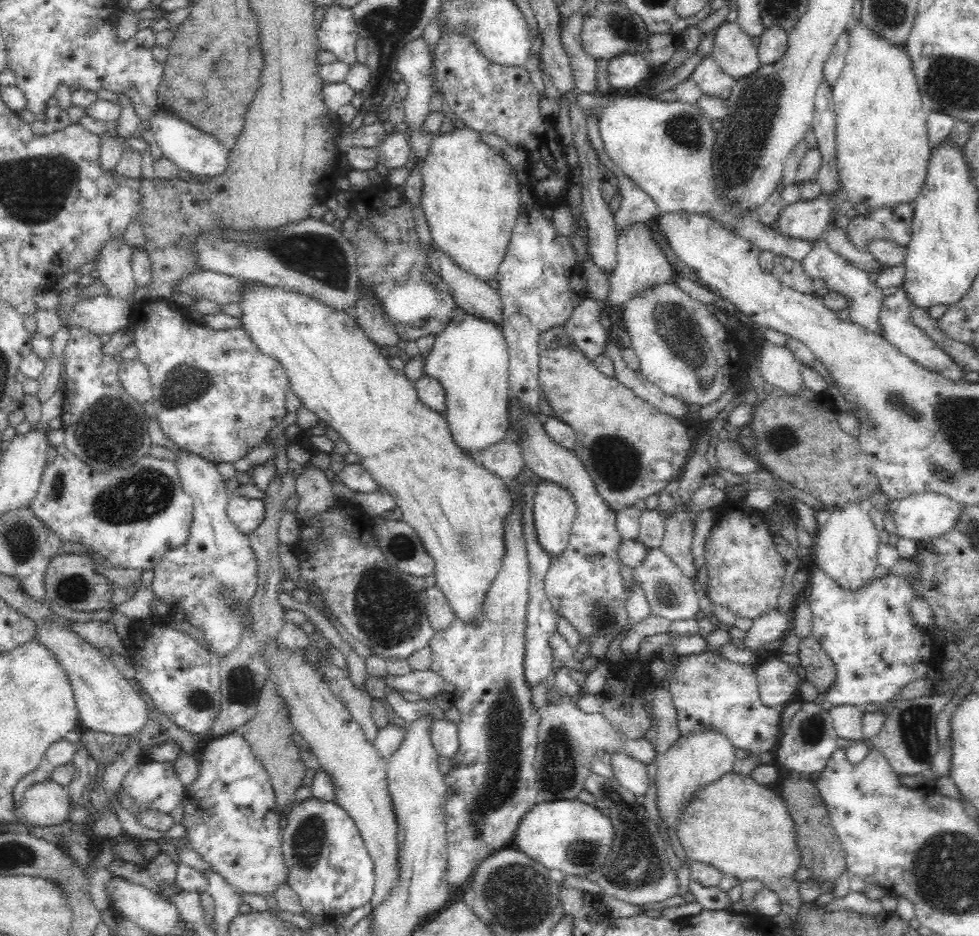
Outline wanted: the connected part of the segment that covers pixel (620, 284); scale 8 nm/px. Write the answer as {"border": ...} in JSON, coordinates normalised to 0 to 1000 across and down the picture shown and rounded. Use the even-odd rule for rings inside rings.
{"border":[[[653,237],[640,241],[631,249],[630,256],[630,283],[624,291],[622,298],[622,313],[618,322],[618,330],[631,329],[636,331],[640,323],[660,309],[668,304],[686,301],[691,286],[682,280],[676,271],[670,259],[666,255],[666,248],[660,243],[660,238]]]}

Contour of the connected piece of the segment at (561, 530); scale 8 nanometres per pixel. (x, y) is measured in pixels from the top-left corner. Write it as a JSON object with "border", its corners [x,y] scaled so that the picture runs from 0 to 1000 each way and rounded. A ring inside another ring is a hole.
{"border":[[[550,515],[544,535],[545,571],[562,596],[578,588],[588,551],[589,542],[580,524],[566,515]]]}

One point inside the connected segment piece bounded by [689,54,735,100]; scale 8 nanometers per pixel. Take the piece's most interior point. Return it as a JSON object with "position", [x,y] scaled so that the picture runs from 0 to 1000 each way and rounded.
{"position":[722,79]}

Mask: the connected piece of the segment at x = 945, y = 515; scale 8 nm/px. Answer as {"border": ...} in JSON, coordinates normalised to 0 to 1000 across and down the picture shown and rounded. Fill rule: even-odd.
{"border":[[[956,527],[930,529],[914,536],[913,559],[919,574],[942,578],[965,572],[983,553],[983,541]]]}

